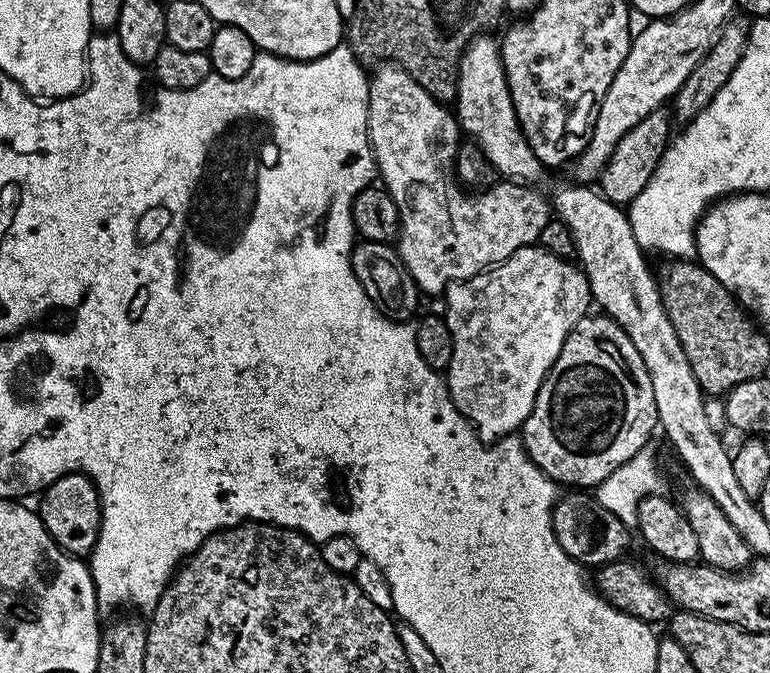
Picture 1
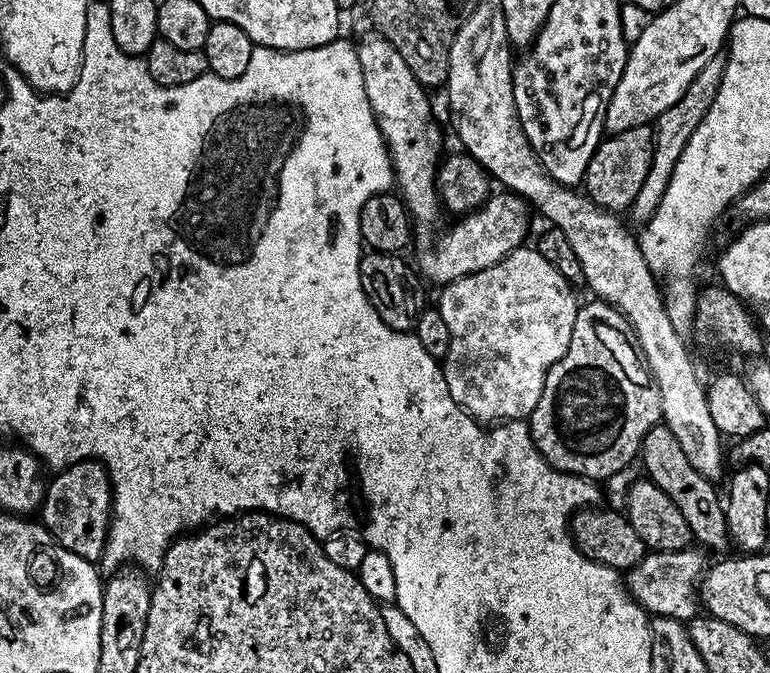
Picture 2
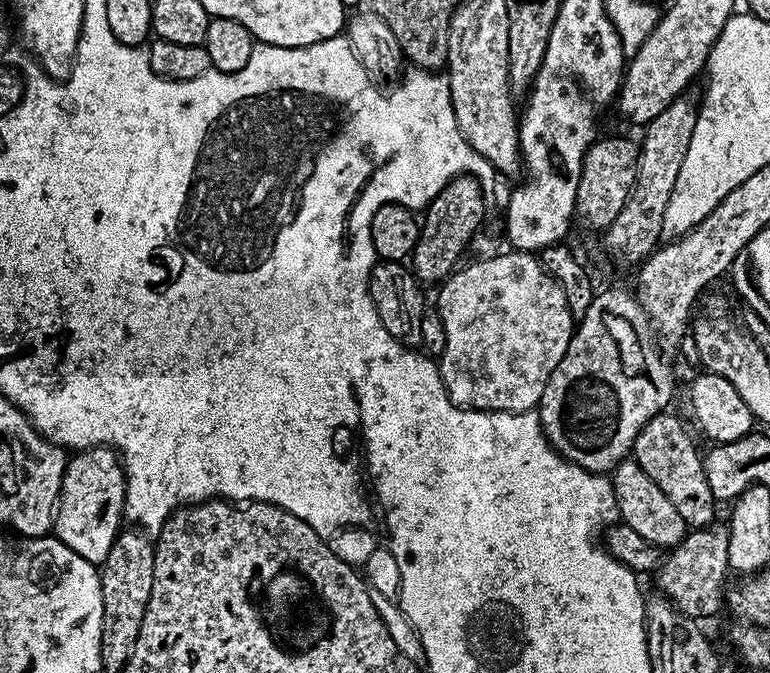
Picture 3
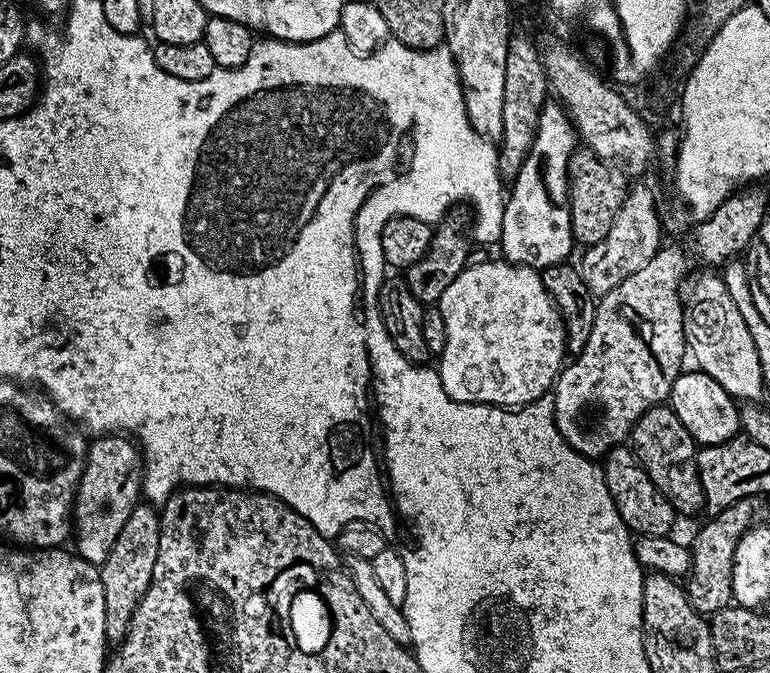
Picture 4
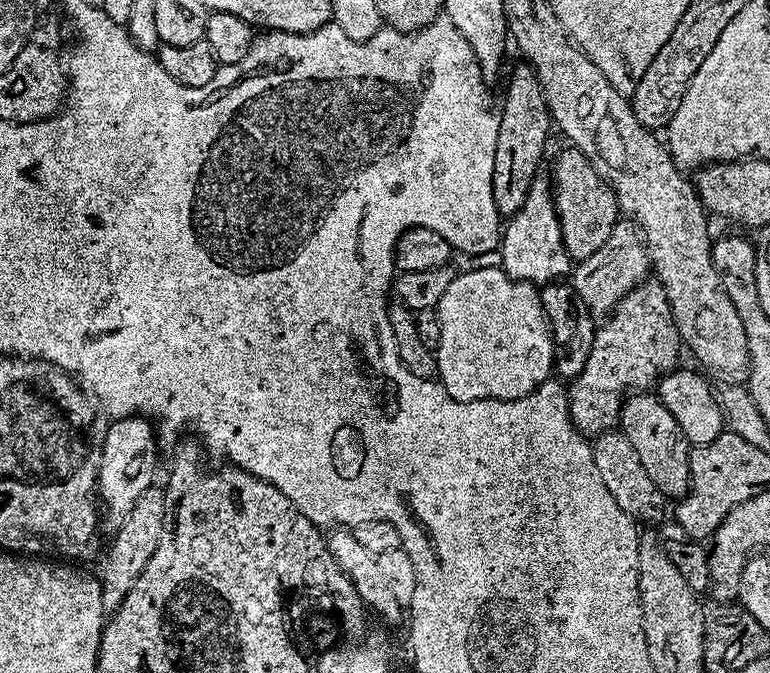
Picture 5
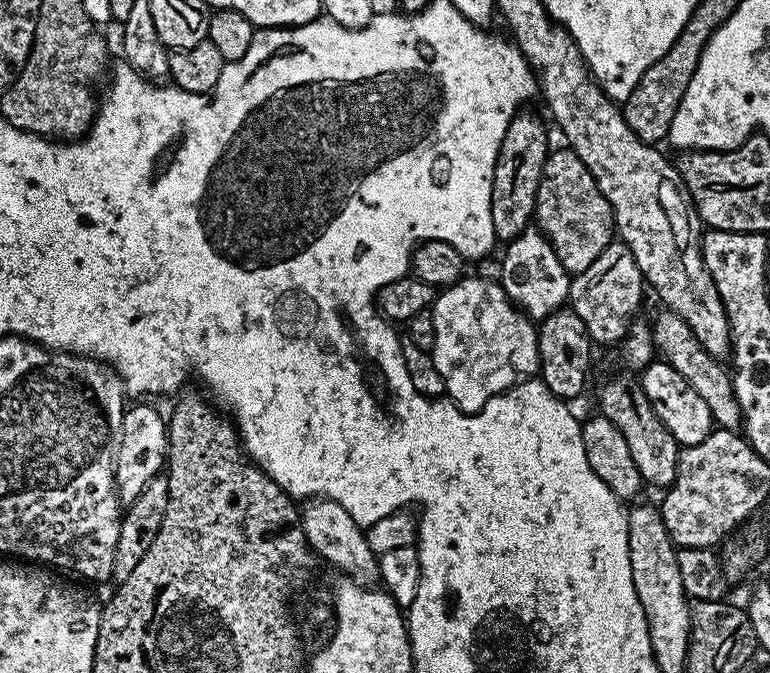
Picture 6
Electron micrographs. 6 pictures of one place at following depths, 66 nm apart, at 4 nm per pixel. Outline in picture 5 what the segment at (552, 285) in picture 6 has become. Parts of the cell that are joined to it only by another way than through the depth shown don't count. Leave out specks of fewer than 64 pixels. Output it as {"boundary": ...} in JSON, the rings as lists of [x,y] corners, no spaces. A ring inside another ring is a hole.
{"boundary":[[[536,182],[532,185],[524,205],[503,225],[498,240],[504,273],[515,280],[552,282],[567,277],[570,272],[570,259],[564,248],[556,205],[549,189],[544,189],[541,184]]]}

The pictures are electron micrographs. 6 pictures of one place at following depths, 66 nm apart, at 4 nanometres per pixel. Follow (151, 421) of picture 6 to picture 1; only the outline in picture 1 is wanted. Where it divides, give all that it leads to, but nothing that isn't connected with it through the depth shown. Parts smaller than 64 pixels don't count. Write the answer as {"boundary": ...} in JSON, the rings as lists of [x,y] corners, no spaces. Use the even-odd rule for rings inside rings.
{"boundary":[[[71,472],[43,489],[38,505],[40,520],[52,541],[69,556],[88,558],[100,533],[100,495],[96,483],[83,472]]]}

